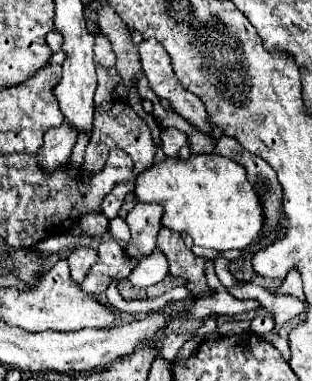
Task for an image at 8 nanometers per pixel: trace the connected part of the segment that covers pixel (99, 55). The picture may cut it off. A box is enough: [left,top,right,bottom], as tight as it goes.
[94,32,116,68]

